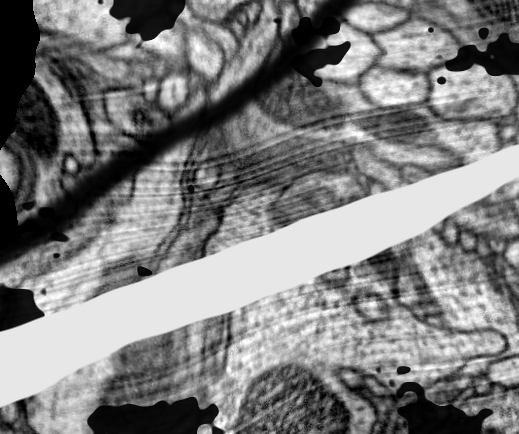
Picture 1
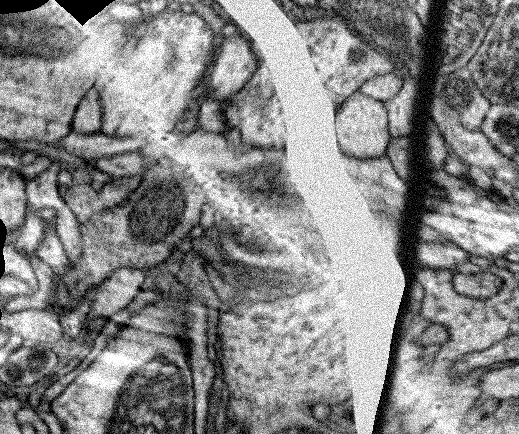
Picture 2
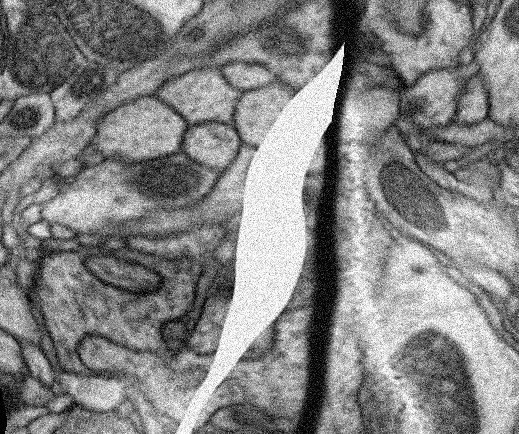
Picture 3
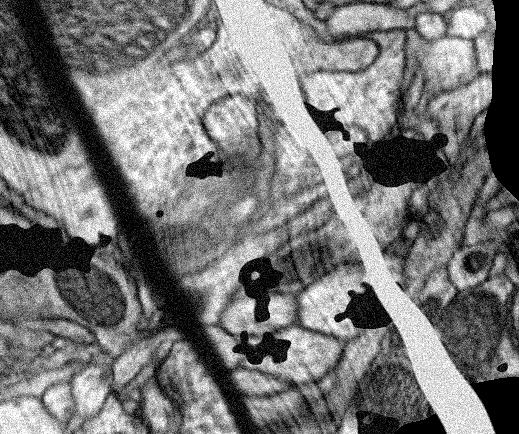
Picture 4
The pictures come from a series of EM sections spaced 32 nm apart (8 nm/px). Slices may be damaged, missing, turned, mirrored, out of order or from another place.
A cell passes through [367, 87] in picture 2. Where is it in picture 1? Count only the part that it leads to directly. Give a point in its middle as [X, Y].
[375, 18]

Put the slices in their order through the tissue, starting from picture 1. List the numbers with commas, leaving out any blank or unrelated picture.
1, 4, 3, 2

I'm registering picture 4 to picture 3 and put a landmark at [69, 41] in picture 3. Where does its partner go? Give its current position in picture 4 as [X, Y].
[450, 345]

